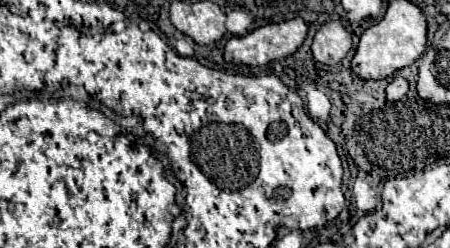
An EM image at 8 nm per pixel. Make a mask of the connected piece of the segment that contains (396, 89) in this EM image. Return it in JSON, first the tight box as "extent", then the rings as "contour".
{"extent":[387,76,409,102],"contour":[[[395,76],[395,78],[389,82],[389,86],[387,86],[387,100],[395,102],[397,98],[403,98],[403,96],[407,94],[407,90],[409,90],[409,82],[407,82],[407,78]]]}

